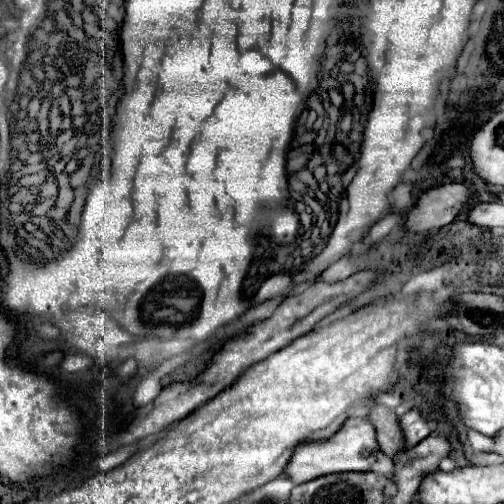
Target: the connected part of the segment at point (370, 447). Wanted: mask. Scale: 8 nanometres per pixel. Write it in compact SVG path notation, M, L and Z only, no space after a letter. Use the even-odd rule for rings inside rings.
M348 418L344 428L340 428L332 440L320 444L300 444L286 468L286 476L290 476L296 484L304 484L308 480L336 472L368 472L370 466L378 460L378 452L380 446L376 440L374 424L368 418Z

